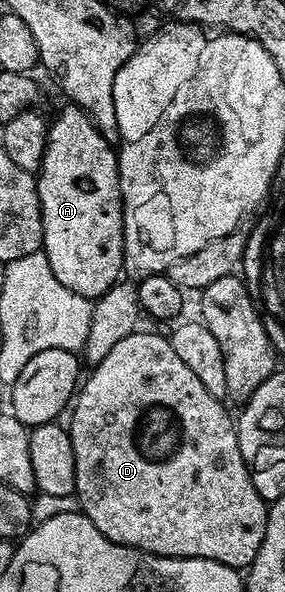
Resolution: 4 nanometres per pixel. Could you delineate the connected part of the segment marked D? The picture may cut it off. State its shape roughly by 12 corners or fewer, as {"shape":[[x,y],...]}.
{"shape":[[165,335],[116,342],[68,423],[78,507],[249,569],[238,429]]}

